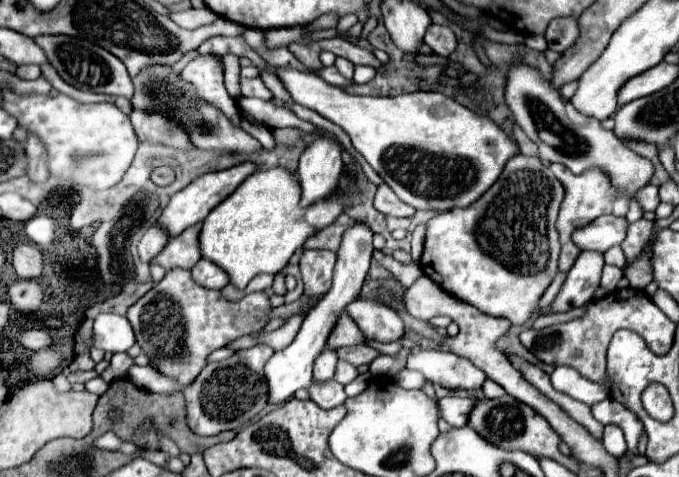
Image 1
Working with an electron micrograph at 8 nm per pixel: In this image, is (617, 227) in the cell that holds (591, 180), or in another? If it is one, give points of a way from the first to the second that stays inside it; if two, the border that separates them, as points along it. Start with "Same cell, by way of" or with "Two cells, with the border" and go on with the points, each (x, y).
Two cells, with the border (582, 251), (572, 241), (572, 235), (575, 233), (575, 230), (588, 226), (593, 220), (596, 220), (601, 216), (620, 215), (620, 217), (624, 217)

